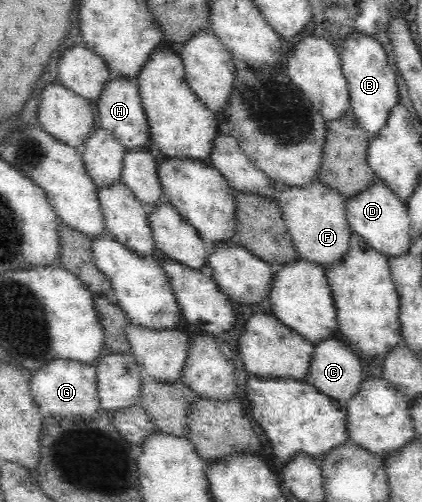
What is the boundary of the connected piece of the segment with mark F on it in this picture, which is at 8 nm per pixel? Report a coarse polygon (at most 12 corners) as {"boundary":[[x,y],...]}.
{"boundary":[[317,177],[275,191],[298,257],[348,248],[344,197]]}

